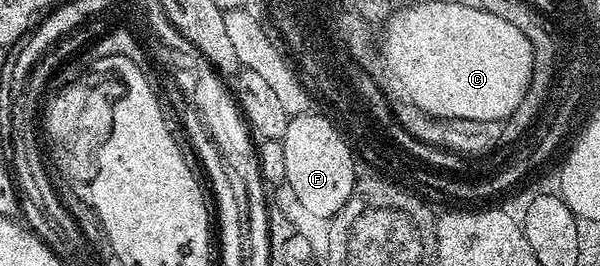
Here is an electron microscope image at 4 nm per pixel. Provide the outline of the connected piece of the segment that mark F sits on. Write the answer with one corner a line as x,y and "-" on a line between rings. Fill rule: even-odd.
314,114
293,116
281,139
284,145
285,184
296,193
300,204
304,205
308,212
331,220
354,191
355,152
347,136
325,114

